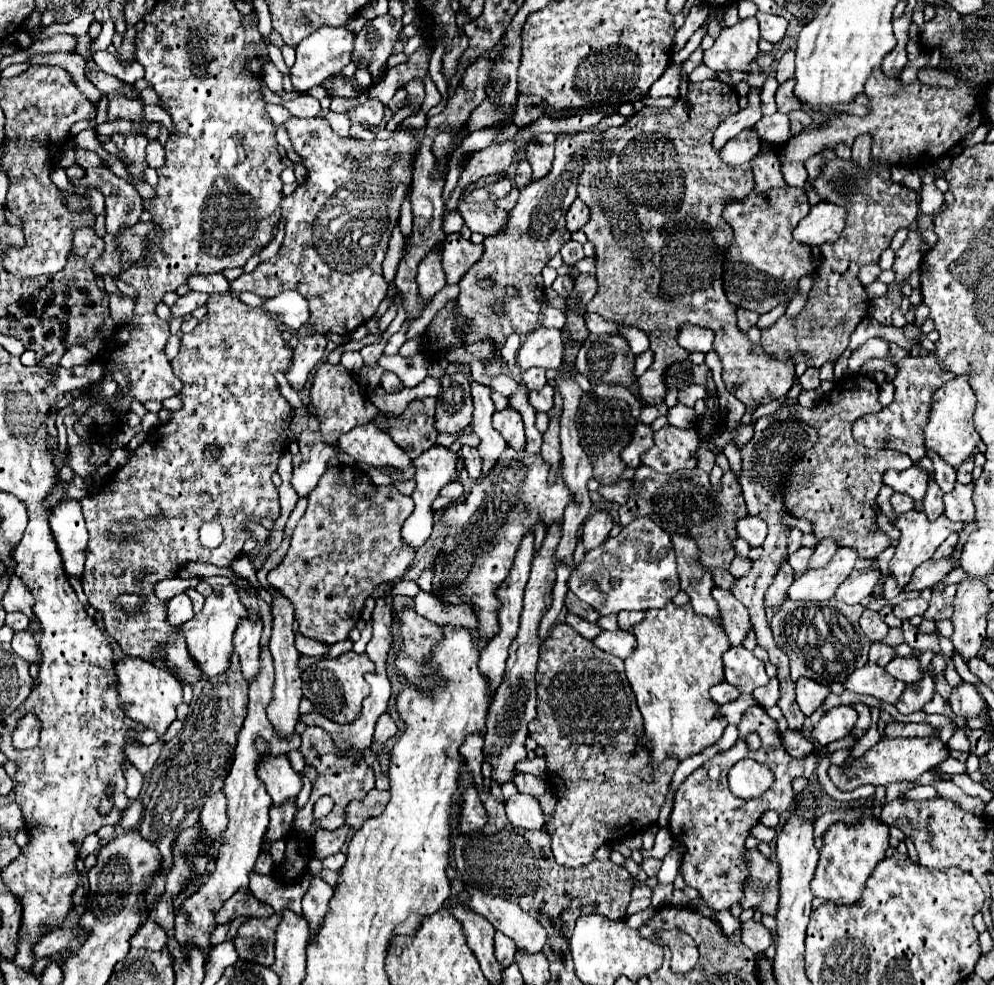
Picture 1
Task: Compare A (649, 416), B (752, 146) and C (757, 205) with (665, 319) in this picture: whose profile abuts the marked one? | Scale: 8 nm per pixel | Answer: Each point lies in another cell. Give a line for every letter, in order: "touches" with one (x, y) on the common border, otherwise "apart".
A: touches (651, 404)
B: touches (731, 164)
C: touches (729, 245)

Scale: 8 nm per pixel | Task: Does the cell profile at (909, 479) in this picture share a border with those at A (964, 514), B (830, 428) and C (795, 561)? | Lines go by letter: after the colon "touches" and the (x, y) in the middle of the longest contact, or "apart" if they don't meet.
A: apart
B: touches (893, 469)
C: apart

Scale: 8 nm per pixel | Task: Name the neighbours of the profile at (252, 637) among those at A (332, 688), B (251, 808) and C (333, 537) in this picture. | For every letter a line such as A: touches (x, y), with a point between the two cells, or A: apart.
A: apart
B: touches (260, 667)
C: apart

